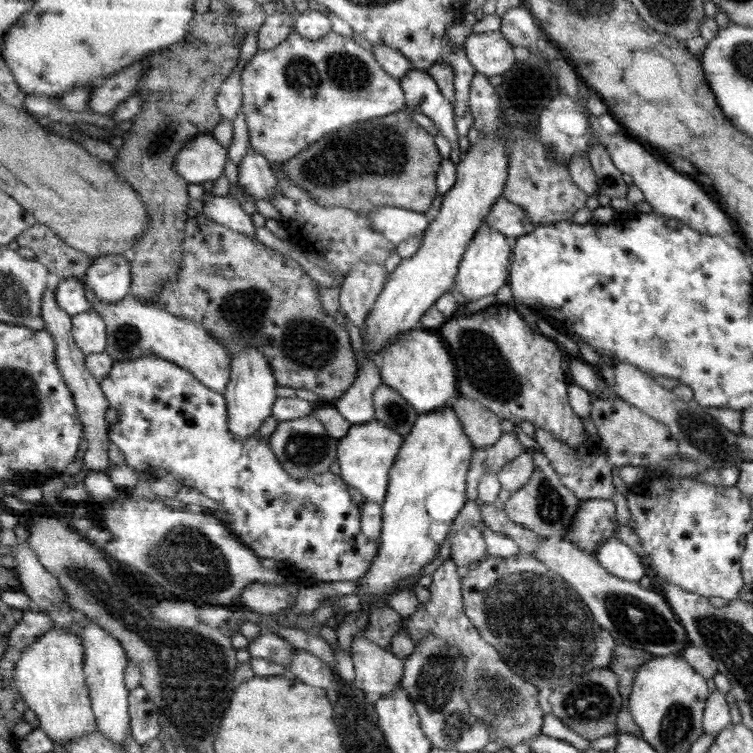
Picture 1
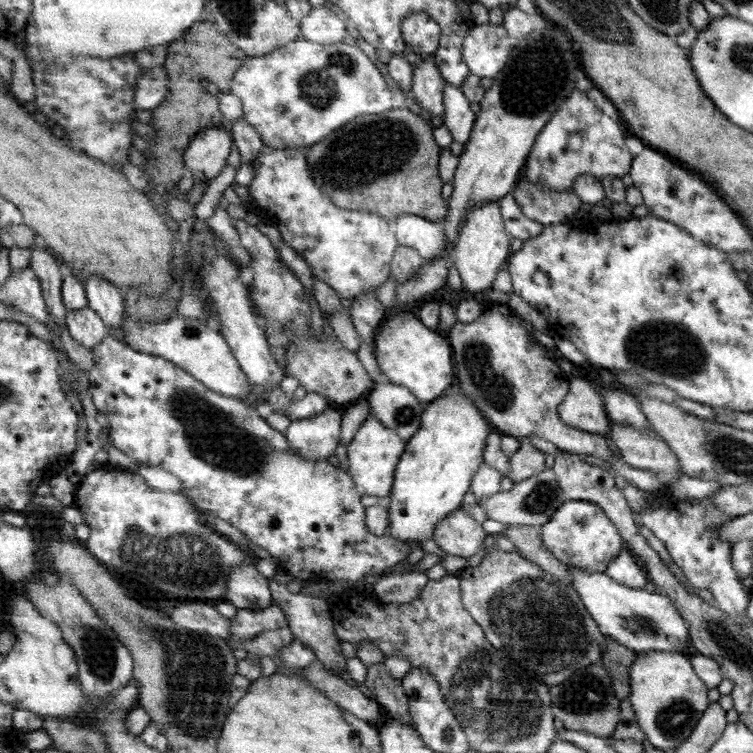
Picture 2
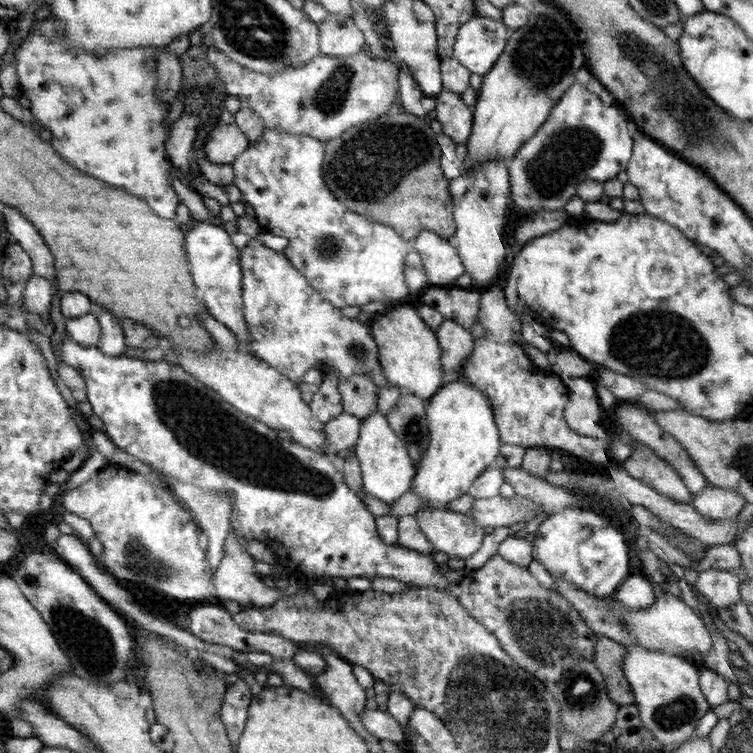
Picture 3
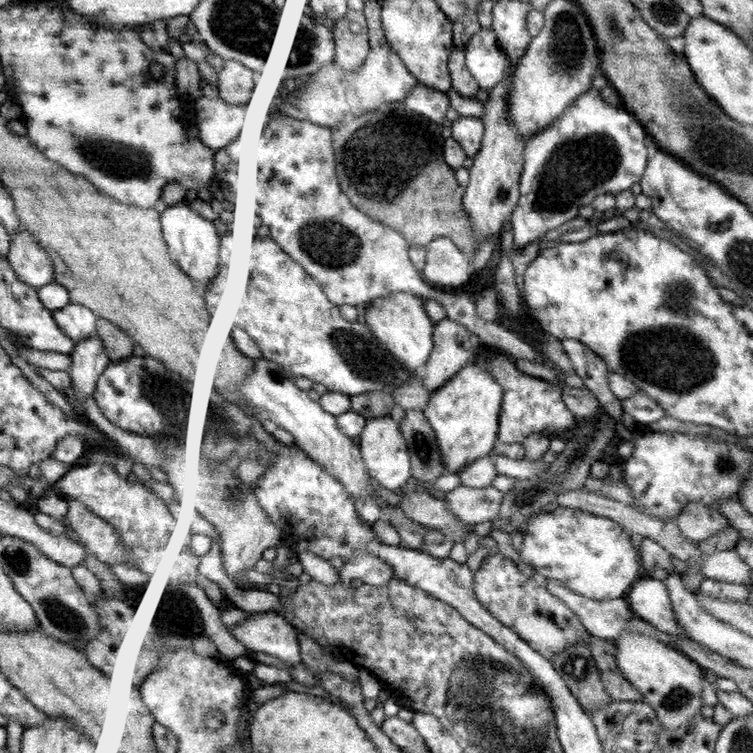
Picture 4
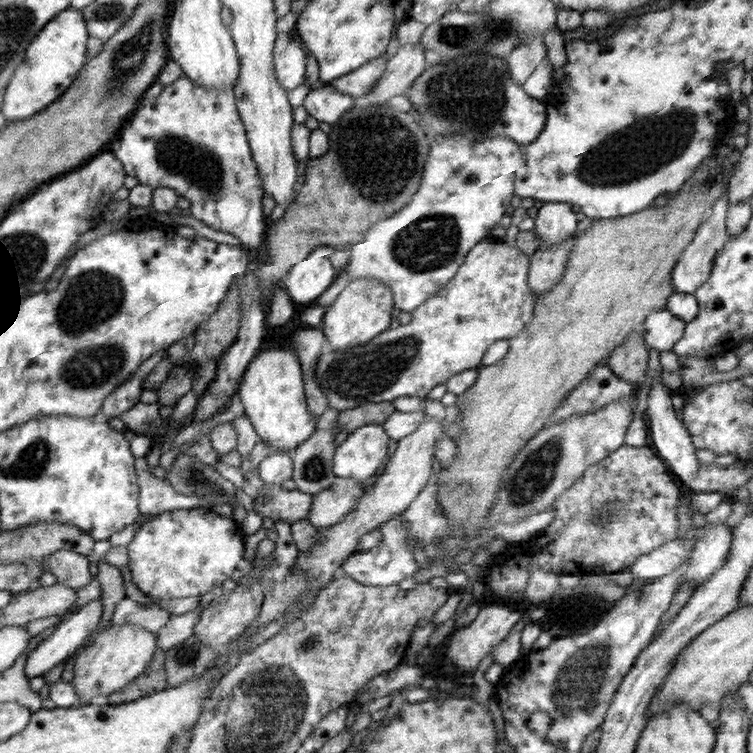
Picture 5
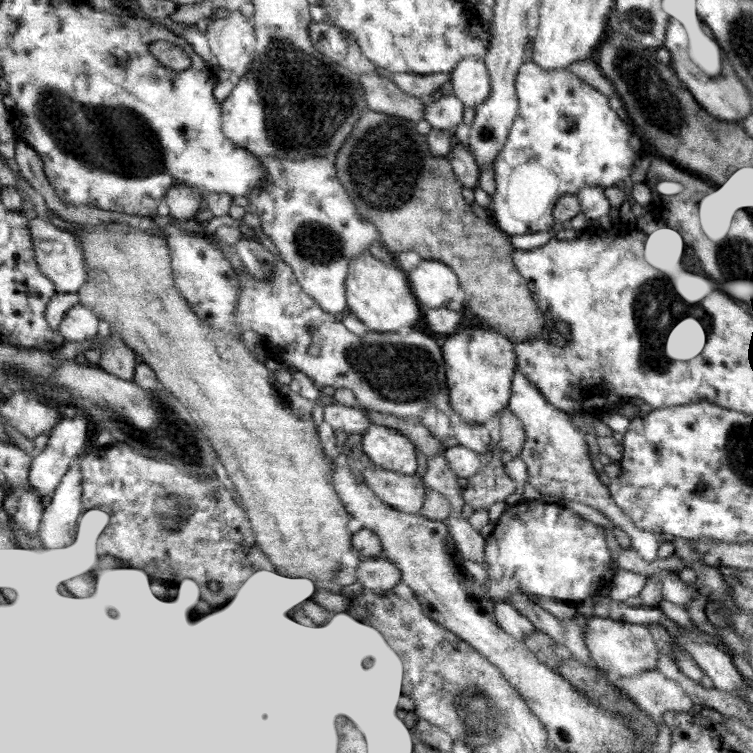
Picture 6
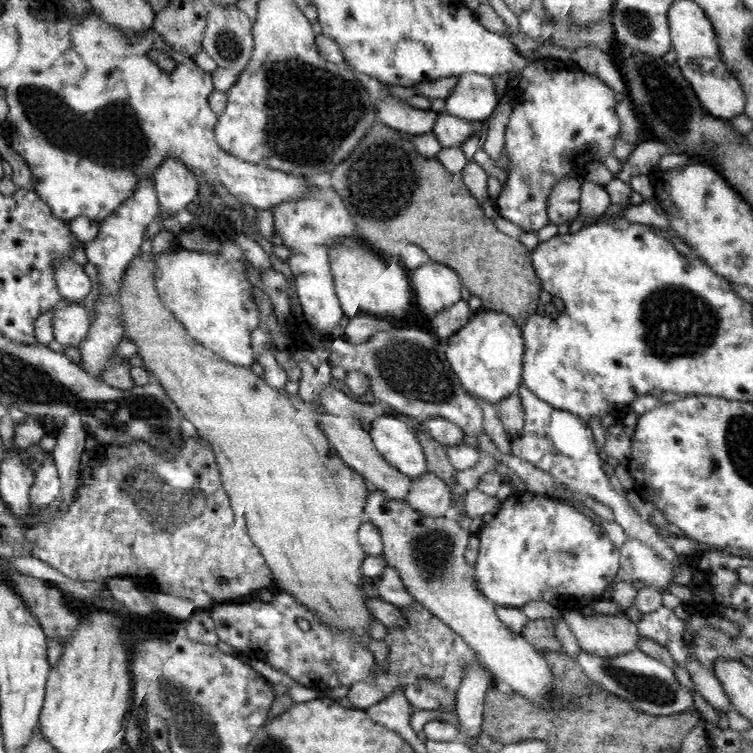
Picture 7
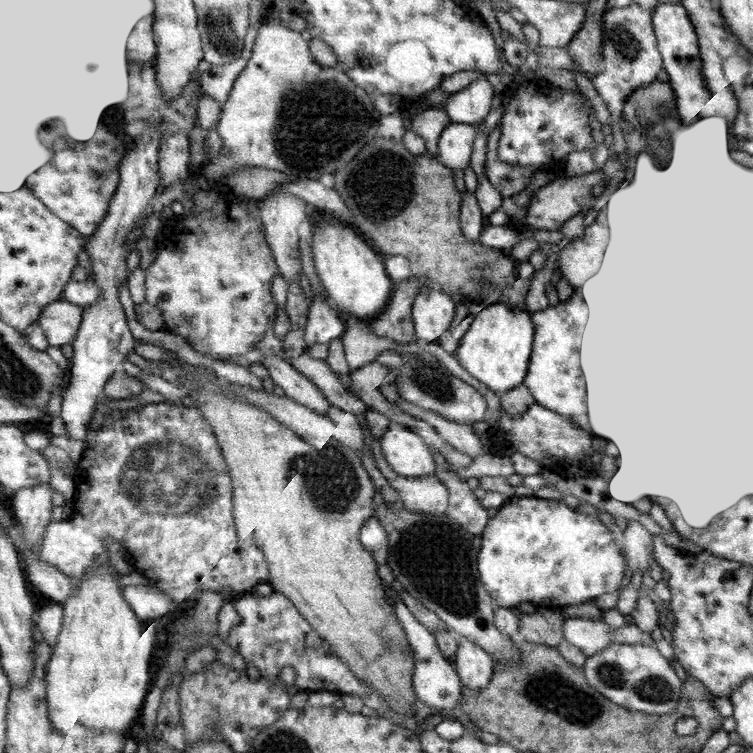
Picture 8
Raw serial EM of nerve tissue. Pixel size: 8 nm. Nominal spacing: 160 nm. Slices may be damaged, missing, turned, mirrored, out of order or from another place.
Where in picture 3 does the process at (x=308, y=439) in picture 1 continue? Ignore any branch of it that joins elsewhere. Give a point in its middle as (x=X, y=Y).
(x=341, y=434)

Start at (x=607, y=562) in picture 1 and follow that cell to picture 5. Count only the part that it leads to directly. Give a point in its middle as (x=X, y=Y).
(x=60, y=646)

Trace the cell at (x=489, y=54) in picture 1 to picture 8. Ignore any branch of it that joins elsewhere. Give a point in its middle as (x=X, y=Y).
(x=472, y=104)

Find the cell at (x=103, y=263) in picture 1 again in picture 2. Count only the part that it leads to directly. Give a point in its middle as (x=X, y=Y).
(x=110, y=301)

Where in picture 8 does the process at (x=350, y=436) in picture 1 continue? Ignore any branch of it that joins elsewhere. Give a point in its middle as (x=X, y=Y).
(x=405, y=453)

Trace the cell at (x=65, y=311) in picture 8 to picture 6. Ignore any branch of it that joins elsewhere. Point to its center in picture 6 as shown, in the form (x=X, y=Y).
(x=82, y=324)

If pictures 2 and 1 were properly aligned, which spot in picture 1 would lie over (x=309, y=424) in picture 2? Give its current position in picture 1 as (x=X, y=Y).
(x=309, y=424)

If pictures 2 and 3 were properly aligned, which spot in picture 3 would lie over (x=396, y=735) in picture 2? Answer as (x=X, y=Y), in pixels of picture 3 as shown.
(x=400, y=742)

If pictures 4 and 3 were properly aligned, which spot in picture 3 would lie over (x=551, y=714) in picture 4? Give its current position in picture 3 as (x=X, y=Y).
(x=546, y=718)

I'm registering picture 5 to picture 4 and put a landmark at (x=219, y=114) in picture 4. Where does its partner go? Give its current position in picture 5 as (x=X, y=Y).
(x=531, y=113)

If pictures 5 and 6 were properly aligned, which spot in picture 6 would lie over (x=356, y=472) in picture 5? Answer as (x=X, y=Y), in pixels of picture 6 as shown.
(x=390, y=469)

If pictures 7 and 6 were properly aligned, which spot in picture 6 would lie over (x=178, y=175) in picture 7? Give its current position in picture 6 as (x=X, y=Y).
(x=182, y=169)

